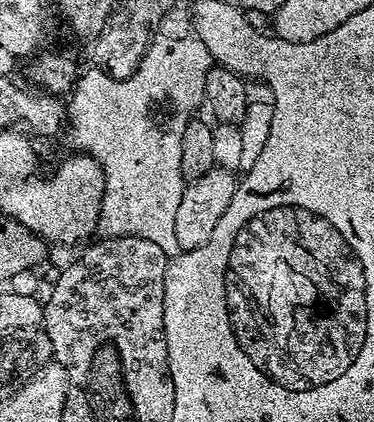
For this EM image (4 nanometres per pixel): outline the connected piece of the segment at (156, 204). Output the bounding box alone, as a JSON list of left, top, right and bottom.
[66,39,210,242]

